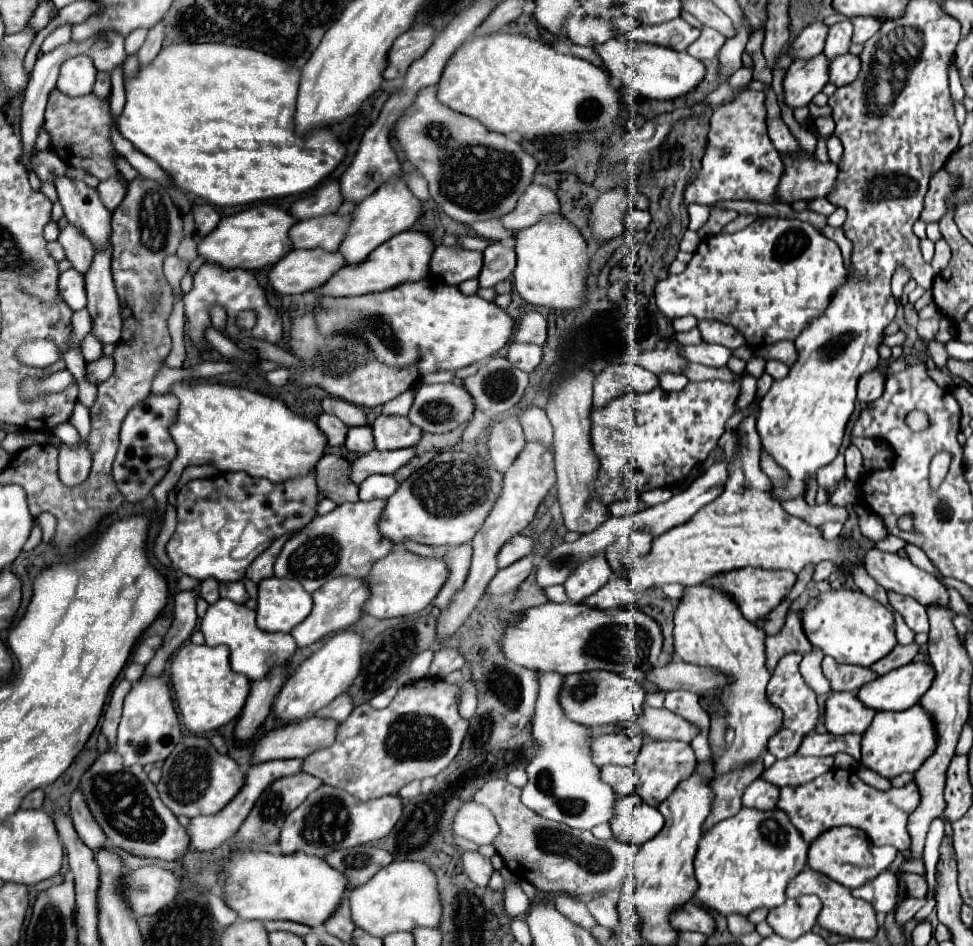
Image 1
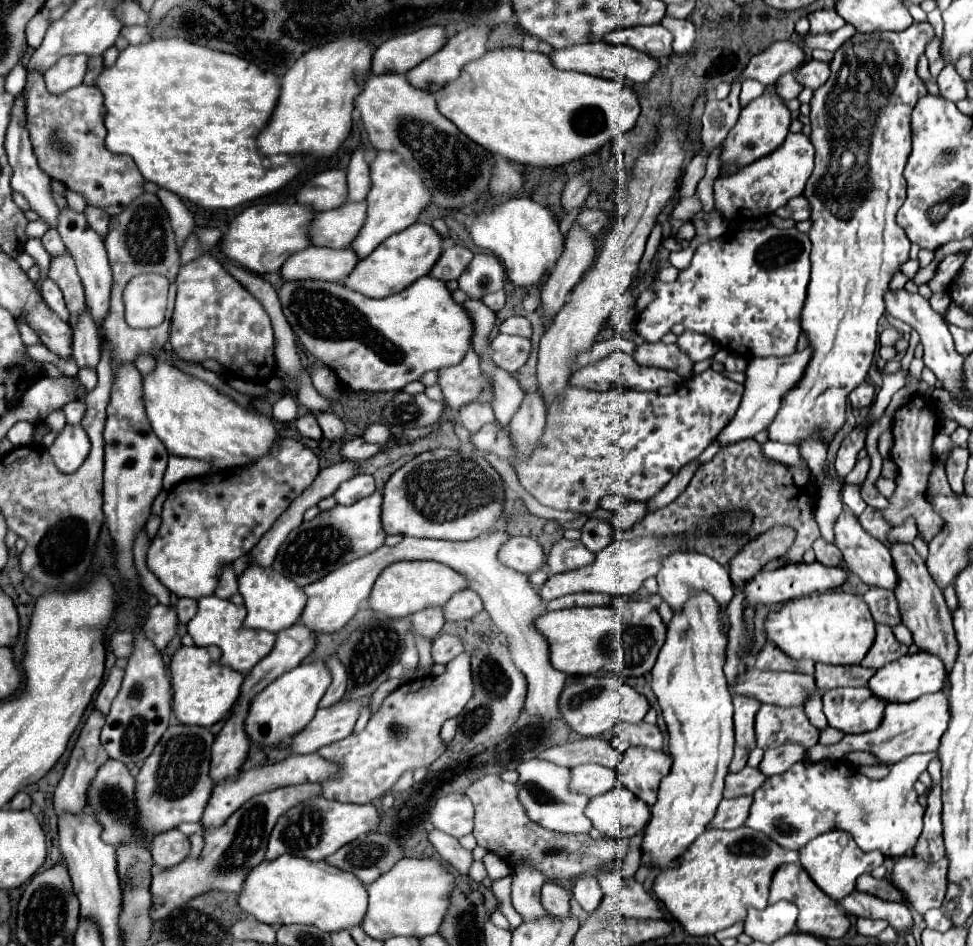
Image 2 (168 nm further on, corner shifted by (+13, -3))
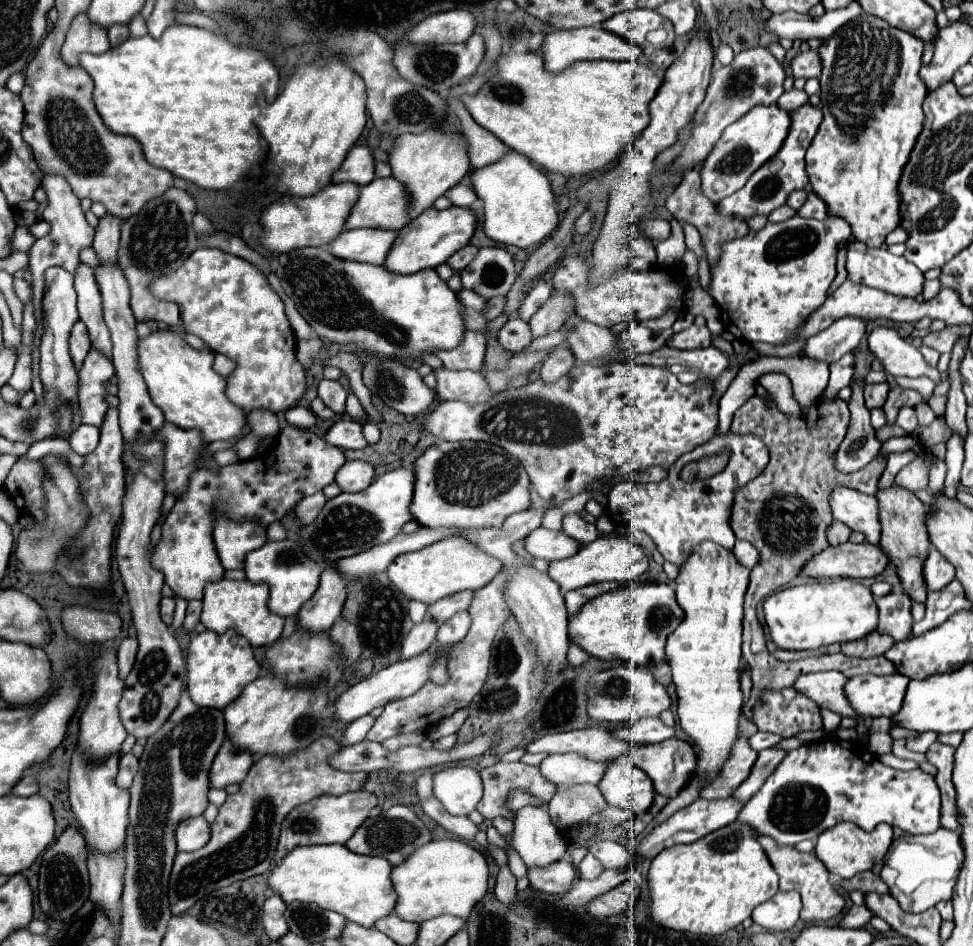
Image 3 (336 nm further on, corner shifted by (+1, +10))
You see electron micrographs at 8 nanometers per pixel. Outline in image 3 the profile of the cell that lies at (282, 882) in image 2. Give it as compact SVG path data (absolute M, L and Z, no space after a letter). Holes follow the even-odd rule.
M297 846L269 874L267 888L281 896L285 904L297 900L343 914L349 922L371 928L375 920L391 914L397 900L391 888L391 864L385 858L361 856L345 846Z

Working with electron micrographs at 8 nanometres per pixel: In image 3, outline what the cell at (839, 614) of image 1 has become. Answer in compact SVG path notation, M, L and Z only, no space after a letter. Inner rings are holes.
M851 578L813 580L773 592L765 604L765 624L777 648L815 650L825 644L843 644L869 636L877 630L877 604L871 590Z

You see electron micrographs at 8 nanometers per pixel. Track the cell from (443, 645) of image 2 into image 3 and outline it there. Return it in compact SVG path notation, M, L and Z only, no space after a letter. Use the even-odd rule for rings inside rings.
M459 612L457 616L453 616L453 618L449 618L447 622L441 624L441 628L437 632L437 642L453 646L467 636L469 626L471 626L469 612Z

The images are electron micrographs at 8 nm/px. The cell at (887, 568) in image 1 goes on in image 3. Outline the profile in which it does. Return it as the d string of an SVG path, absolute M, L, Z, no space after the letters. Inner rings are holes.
M835 488L831 494L833 518L847 524L853 532L863 532L869 544L879 546L881 522L877 496L865 496L857 490Z

